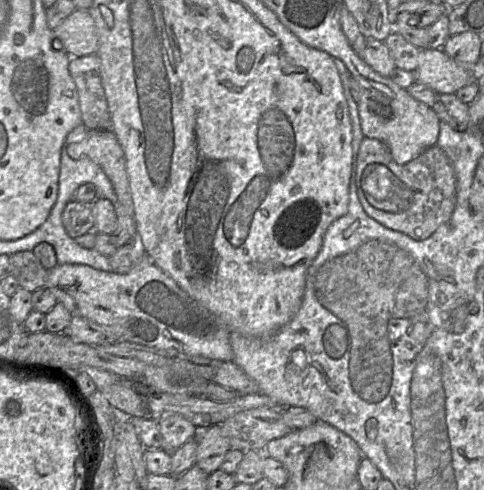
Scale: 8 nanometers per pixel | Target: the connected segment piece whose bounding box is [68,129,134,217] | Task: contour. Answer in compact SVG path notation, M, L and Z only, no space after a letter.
M89 130L85 138L68 146L68 154L74 160L88 157L101 167L113 184L118 203L116 214L134 217L134 205L126 170L123 149L112 130Z

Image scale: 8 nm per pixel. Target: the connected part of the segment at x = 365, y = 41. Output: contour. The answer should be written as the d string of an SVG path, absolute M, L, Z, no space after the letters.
M363 35L352 44L352 48L366 64L384 77L390 78L396 69L389 49L383 41L366 38Z

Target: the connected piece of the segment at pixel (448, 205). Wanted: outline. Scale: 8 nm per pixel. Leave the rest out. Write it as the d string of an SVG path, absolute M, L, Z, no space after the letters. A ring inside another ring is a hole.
M364 137L357 156L356 187L368 216L414 240L433 234L451 218L456 205L456 175L448 156L437 145L405 164L398 164L383 142Z

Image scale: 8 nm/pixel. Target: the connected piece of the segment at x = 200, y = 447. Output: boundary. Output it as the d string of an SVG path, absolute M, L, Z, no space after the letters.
M220 425L201 430L196 437L196 465L207 474L219 470L226 453L231 449L230 441Z

